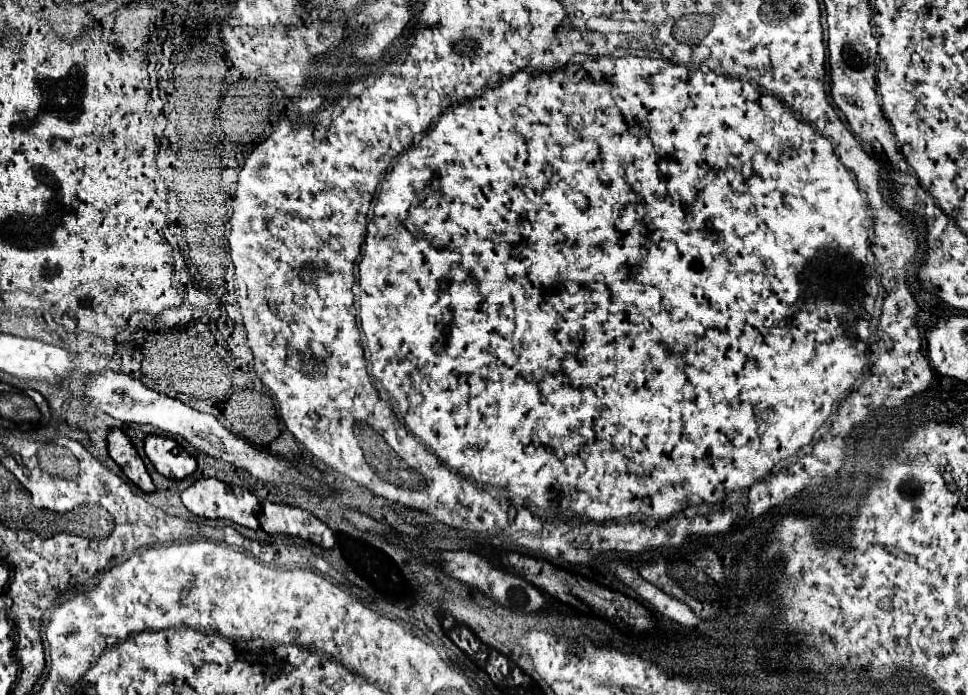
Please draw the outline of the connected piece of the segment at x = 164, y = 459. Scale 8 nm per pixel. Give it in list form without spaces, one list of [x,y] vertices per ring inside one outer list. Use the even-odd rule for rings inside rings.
[[[149,434],[145,436],[145,454],[153,462],[153,466],[165,476],[173,480],[183,480],[185,476],[193,474],[197,468],[197,462],[191,454],[187,454],[179,444],[169,436],[157,436]],[[179,448],[179,454],[173,454],[171,450]]]

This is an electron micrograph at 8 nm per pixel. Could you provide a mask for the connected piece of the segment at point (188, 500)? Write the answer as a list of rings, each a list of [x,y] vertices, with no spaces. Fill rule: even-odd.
[[[201,478],[195,484],[191,484],[187,490],[183,490],[181,500],[185,504],[185,508],[189,512],[193,512],[195,516],[203,516],[203,518],[227,518],[239,526],[245,528],[259,528],[259,520],[257,520],[257,512],[259,512],[259,500],[253,492],[249,492],[247,488],[239,488],[239,486],[229,486],[217,478]]]

